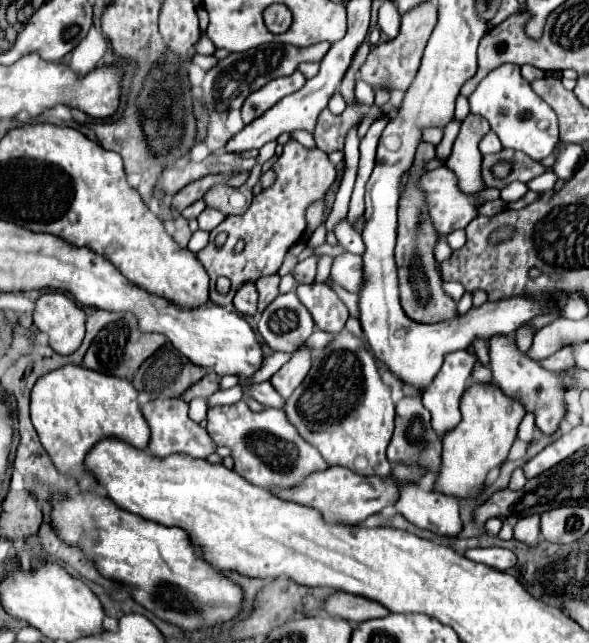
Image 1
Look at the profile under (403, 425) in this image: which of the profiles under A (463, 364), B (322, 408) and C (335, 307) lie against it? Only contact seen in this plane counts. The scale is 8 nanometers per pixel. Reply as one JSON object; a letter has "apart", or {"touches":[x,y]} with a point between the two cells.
{"A":{"touches":[430,418]},"B":{"touches":[391,437]},"C":"apart"}

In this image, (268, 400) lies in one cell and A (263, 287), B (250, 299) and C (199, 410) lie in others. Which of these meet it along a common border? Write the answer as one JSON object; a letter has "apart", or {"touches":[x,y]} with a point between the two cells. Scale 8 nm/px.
{"A":"apart","B":"apart","C":"apart"}

